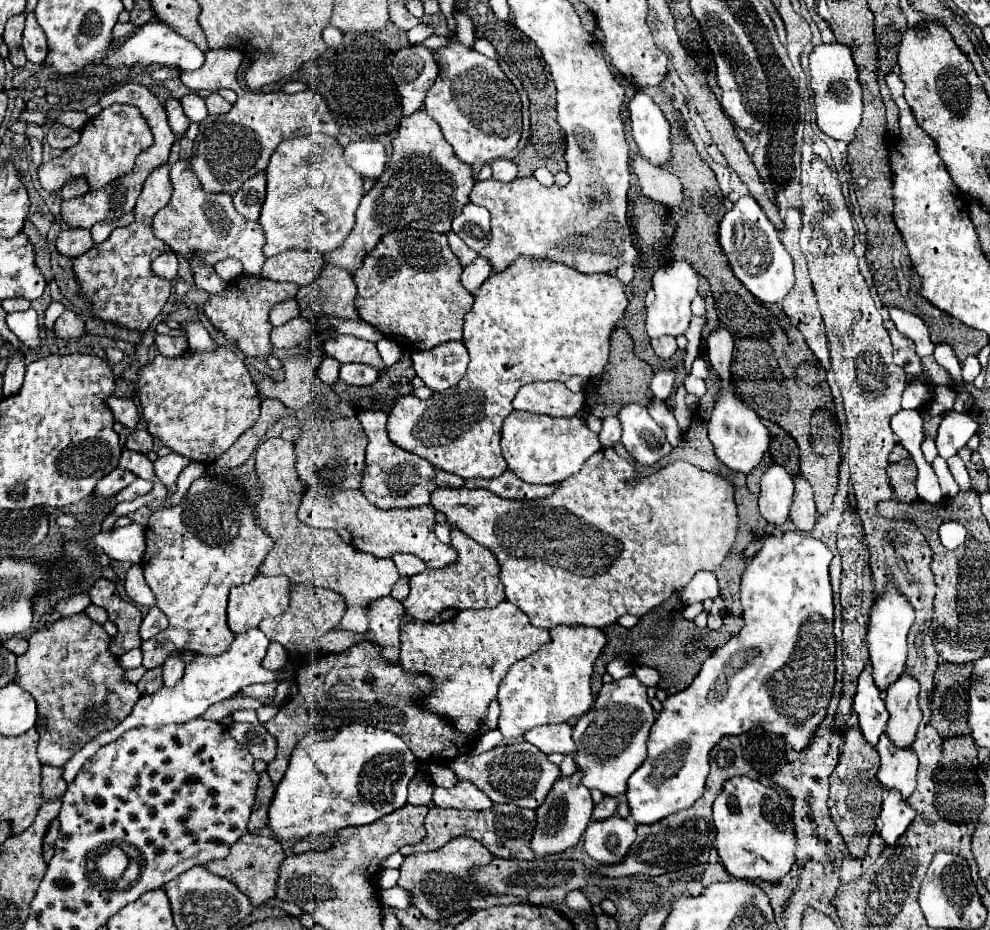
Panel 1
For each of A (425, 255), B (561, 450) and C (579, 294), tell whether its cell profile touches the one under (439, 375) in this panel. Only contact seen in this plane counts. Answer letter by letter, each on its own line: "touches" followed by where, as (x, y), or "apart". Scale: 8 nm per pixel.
A: touches (436, 345)
B: apart
C: touches (464, 373)

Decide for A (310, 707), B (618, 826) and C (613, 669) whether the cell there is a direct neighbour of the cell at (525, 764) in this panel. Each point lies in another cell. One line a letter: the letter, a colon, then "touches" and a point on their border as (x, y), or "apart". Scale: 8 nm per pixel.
A: touches (457, 756)
B: apart
C: apart

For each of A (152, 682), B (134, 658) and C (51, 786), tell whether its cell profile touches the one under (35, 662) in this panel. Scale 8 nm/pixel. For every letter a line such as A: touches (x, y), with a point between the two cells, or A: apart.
A: touches (138, 690)
B: touches (121, 664)
C: touches (52, 765)

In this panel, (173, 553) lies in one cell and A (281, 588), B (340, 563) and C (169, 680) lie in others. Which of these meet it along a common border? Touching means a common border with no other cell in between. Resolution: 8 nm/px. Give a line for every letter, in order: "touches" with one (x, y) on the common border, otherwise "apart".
A: touches (227, 603)
B: touches (265, 533)
C: touches (169, 656)

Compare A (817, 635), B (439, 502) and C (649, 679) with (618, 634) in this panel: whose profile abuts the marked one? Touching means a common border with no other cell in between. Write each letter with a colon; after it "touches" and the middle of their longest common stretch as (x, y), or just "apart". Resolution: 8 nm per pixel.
A: touches (694, 677)
B: touches (659, 604)
C: touches (656, 670)

